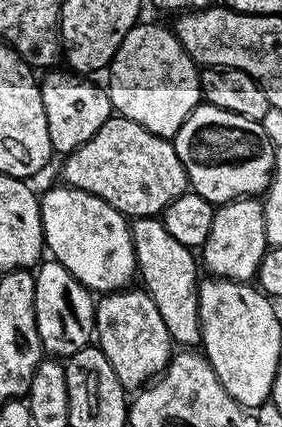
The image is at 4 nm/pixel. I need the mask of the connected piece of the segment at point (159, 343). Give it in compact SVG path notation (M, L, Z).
M122 289L102 294L95 303L95 343L111 361L111 369L127 389L140 389L169 366L175 344L169 335L159 305L144 289Z

